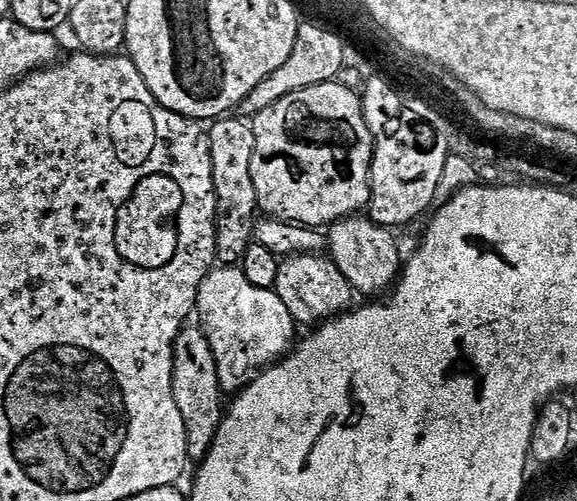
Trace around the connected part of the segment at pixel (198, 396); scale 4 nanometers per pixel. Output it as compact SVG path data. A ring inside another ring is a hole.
M187 324L174 344L174 370L172 391L176 395L176 407L184 418L186 432L186 455L191 462L200 463L210 453L216 431L224 416L224 394L218 381L216 359L206 338L206 332L197 324Z

